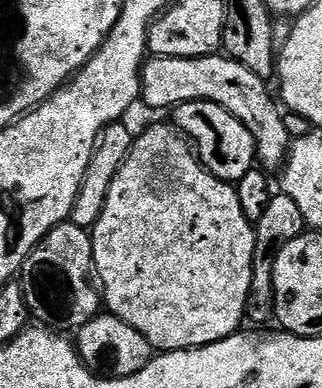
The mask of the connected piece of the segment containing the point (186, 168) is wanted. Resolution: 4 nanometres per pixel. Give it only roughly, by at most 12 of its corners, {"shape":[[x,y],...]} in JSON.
{"shape":[[175,125],[135,135],[90,233],[157,351],[245,325],[256,227]]}

